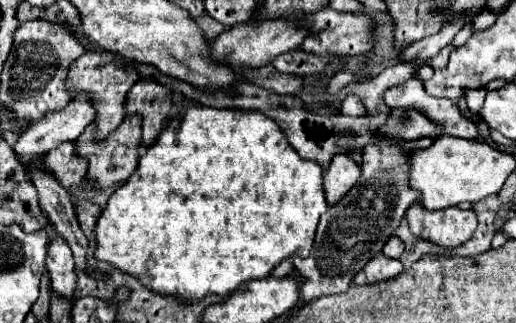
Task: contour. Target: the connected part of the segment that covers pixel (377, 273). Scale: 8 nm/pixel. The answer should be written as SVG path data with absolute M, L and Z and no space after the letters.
M376 255L368 261L368 265L354 277L354 285L370 285L370 283L382 283L398 277L404 271L402 263L398 259L390 259L386 255Z

